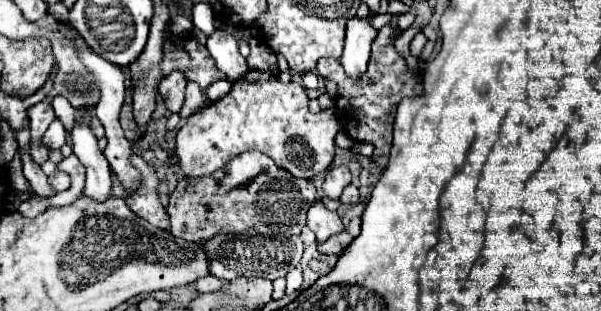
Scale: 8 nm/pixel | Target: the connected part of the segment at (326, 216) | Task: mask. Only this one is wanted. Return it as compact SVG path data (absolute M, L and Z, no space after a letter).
M314 202L308 210L308 228L316 234L318 242L324 242L326 236L338 234L344 230L342 220L336 212L330 212L322 202Z

